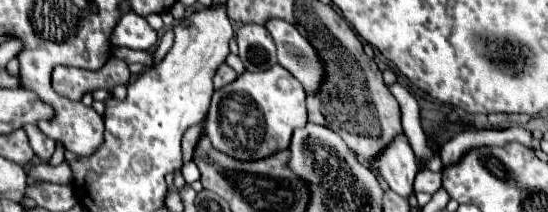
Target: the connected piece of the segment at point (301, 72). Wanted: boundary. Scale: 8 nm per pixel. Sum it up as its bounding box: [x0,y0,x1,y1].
[264,19,322,93]

